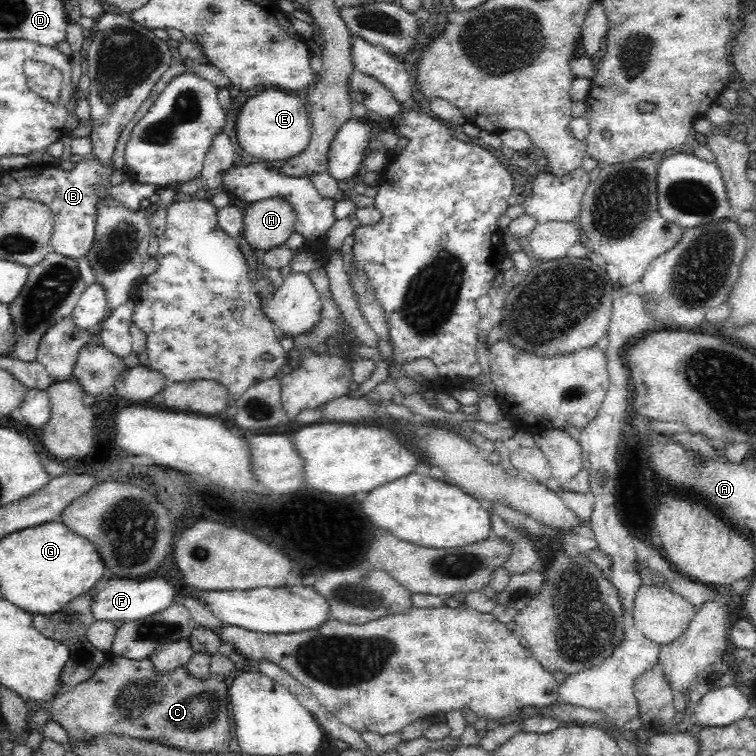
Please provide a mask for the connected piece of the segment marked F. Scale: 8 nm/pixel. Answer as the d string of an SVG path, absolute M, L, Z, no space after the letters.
M149 576L148 578L136 579L108 579L108 585L91 597L91 613L96 622L132 622L140 618L146 618L172 605L172 598L177 593L172 584L162 578Z

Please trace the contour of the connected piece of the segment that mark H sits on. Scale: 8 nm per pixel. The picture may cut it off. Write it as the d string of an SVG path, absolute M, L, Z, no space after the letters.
M278 195L249 203L243 216L243 234L252 247L265 252L290 238L296 216L290 200Z

